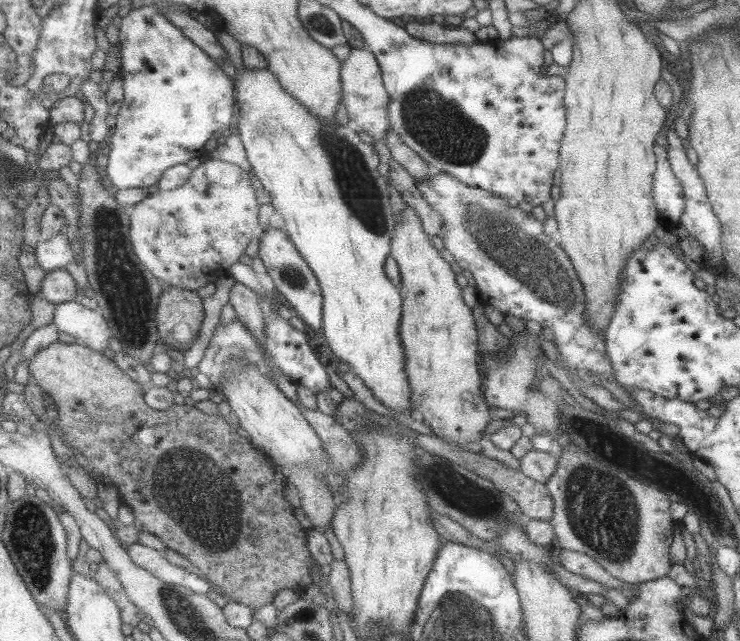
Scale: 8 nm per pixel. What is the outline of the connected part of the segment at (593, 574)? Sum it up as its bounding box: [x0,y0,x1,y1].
[558,548,624,589]

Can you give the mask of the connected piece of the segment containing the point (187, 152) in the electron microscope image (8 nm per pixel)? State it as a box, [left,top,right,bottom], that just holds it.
[107,3,238,190]

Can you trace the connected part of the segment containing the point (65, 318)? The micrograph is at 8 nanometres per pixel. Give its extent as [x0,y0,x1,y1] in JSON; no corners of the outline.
[55,300,113,353]

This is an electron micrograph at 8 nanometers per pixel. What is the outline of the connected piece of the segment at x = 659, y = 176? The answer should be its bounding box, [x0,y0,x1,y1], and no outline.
[651,146,683,223]

